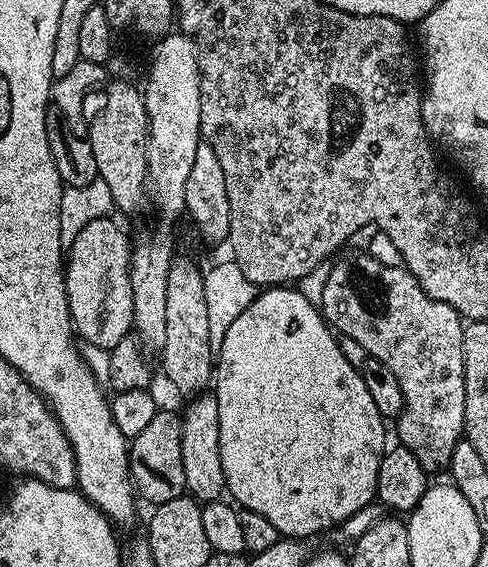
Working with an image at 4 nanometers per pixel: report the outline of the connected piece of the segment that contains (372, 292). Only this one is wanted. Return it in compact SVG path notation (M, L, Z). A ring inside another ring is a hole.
M350 252L347 258L341 258L342 257L339 257L337 261L330 266L330 271L326 277L324 296L320 303L322 317L326 319L327 323L329 323L339 335L351 337L353 340L356 340L356 343L364 348L364 352L369 354L369 357L380 360L380 364L384 364L388 367L396 376L396 380L400 380L400 392L404 392L404 408L402 409L402 415L396 420L396 426L398 426L397 441L404 448L408 448L408 452L412 452L412 456L416 456L416 460L420 460L420 464L428 472L434 472L434 470L445 471L452 460L452 452L456 452L456 444L463 441L466 428L466 421L464 420L463 319L448 304L444 304L440 300L432 300L432 296L428 296L428 292L424 292L424 288L420 288L418 281L410 275L405 266L401 264L389 266L388 263L381 262L378 258L373 258L370 252Z

